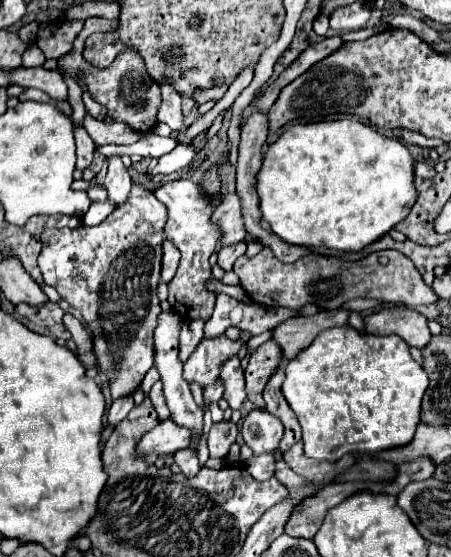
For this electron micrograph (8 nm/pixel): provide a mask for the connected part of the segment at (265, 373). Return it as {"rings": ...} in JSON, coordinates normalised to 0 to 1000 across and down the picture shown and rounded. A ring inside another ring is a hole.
{"rings":[[[608,610],[572,621],[550,646],[550,657],[541,664],[545,707],[550,707],[550,718],[576,736],[590,732],[581,718],[581,700],[590,693],[590,682],[599,682],[599,675],[608,671],[608,661],[616,661],[621,646],[625,646],[625,628],[616,625],[616,618],[608,618]]]}

